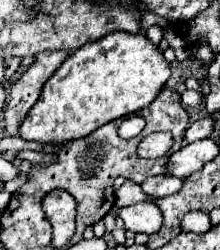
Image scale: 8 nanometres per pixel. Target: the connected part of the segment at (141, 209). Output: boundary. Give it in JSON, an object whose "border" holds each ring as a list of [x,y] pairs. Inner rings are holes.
{"border":[[[137,202],[137,204],[131,204],[127,208],[121,208],[119,216],[123,218],[127,230],[145,232],[145,234],[157,232],[161,228],[161,222],[163,222],[159,206],[153,202]]]}

